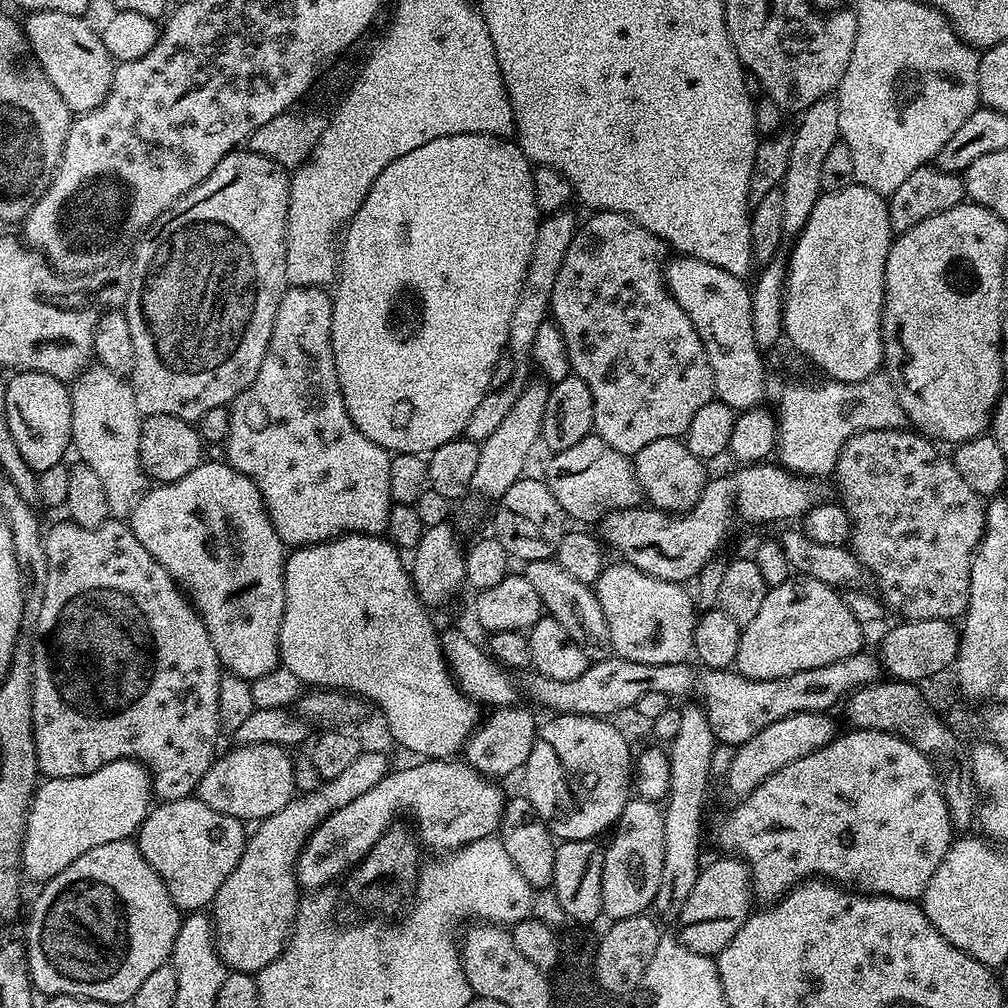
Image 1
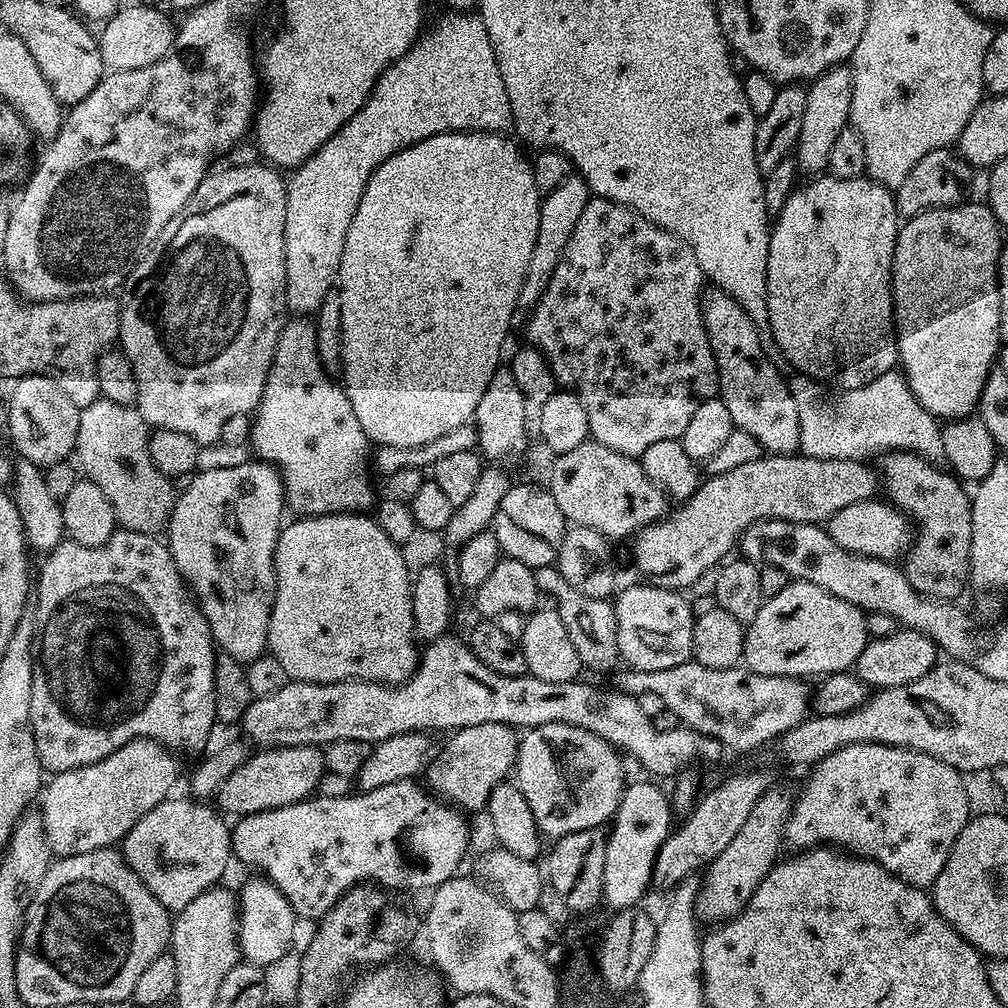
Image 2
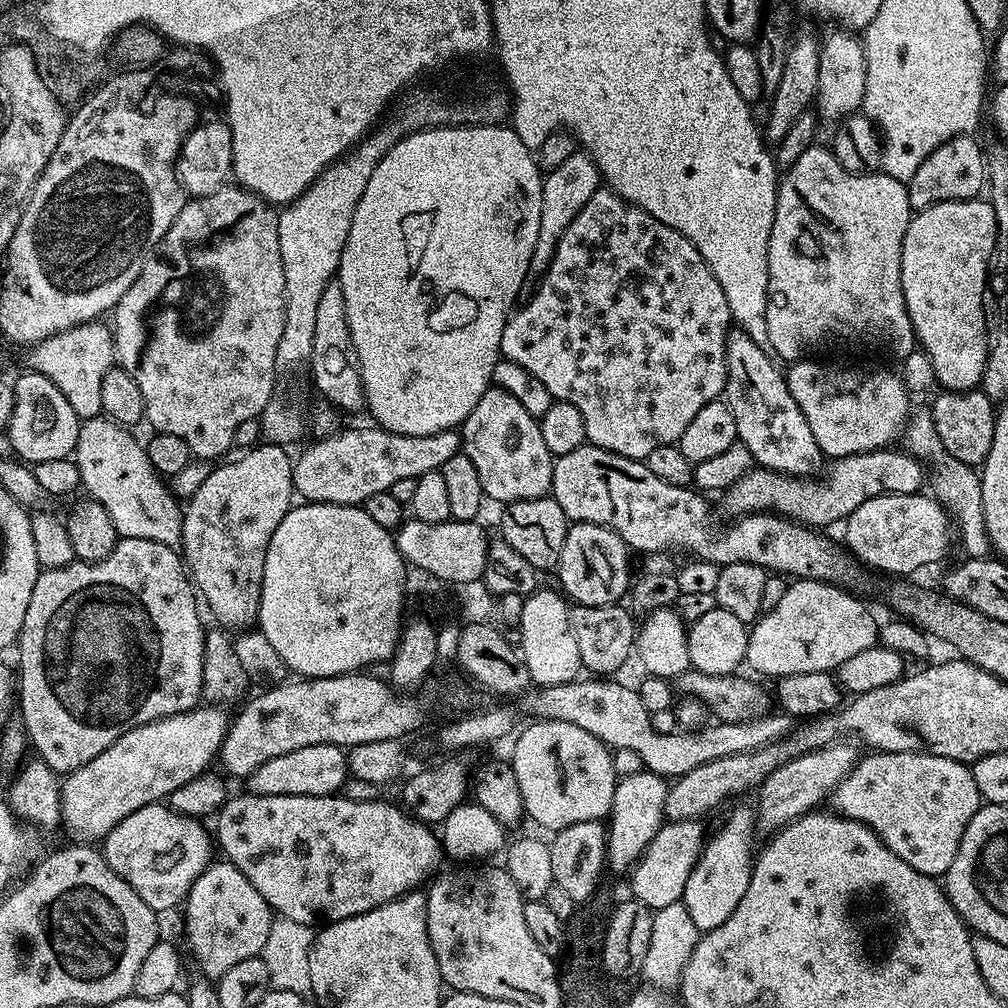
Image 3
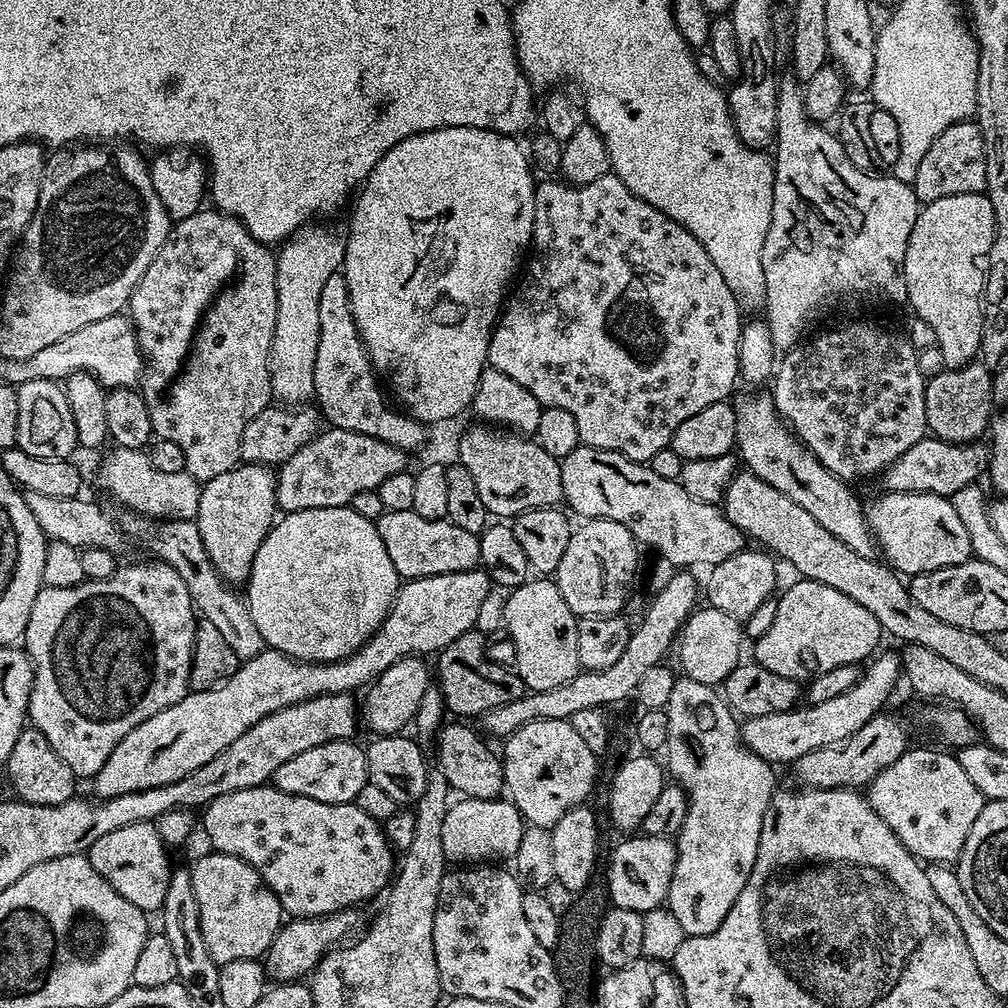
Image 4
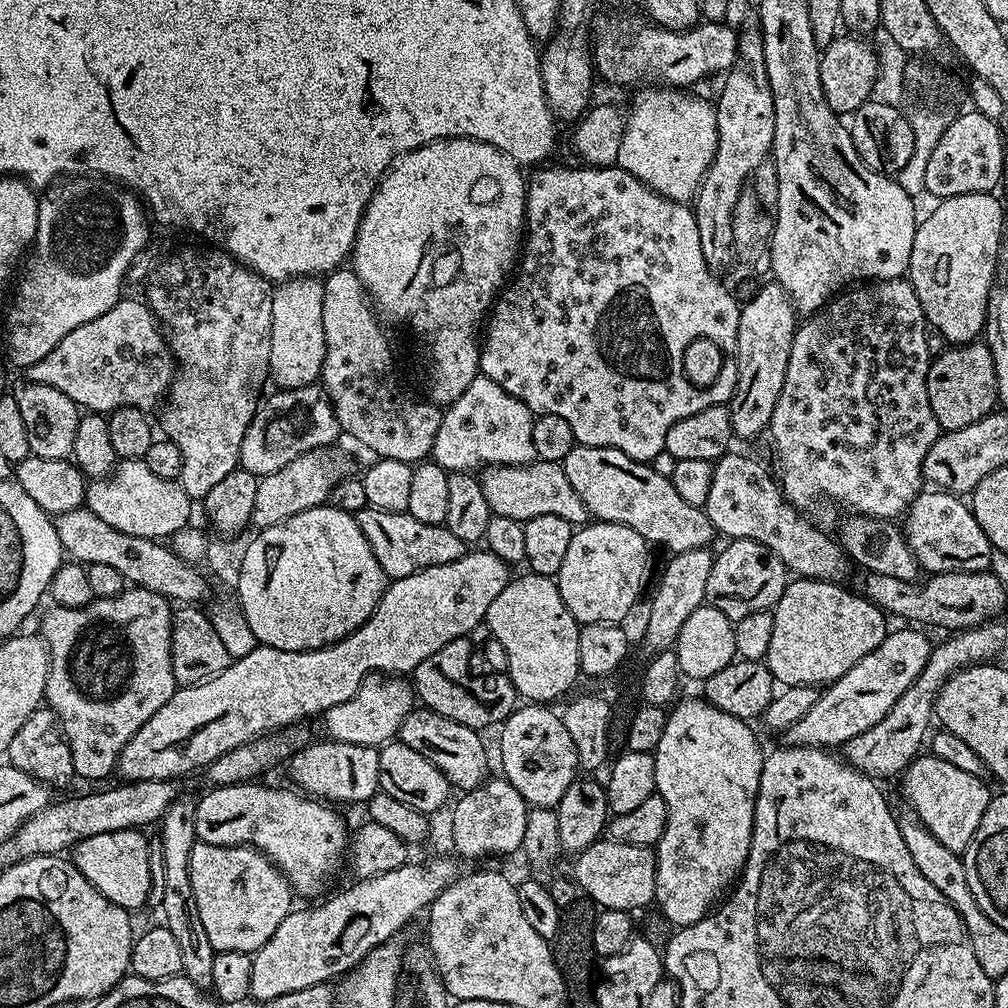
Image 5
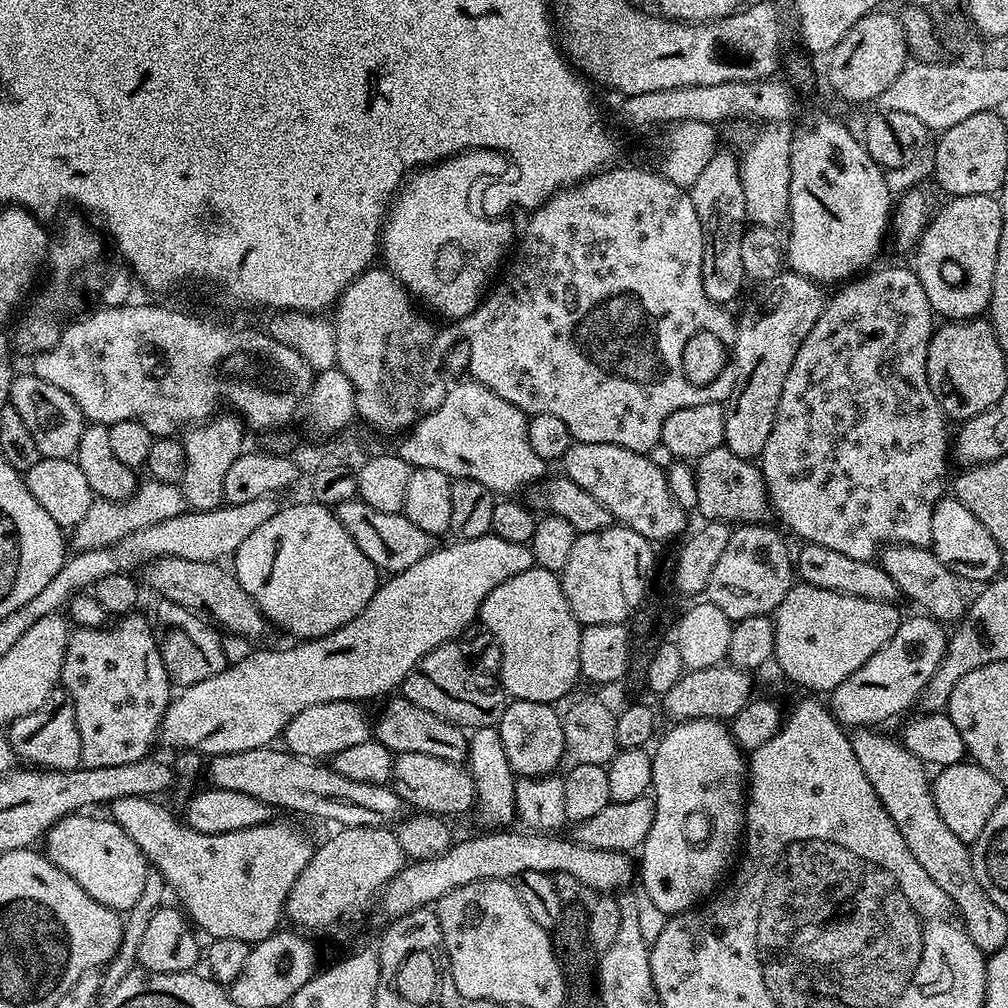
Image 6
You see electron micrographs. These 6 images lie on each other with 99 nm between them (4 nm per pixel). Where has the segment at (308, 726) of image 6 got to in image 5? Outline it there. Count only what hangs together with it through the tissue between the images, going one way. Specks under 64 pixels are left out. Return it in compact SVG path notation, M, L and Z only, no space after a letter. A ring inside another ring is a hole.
M384 678L381 684L365 682L354 698L340 700L338 706L323 709L324 728L327 739L338 742L354 742L354 746L370 746L379 749L395 741L400 735L402 722L417 707L416 690L407 679Z

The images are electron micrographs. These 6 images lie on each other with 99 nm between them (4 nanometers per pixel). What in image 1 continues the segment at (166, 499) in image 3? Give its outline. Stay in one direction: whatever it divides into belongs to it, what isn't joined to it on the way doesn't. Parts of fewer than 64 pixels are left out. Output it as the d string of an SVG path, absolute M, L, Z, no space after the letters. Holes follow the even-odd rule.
M89 366L76 377L70 388L72 394L72 439L74 452L81 461L98 474L102 490L106 490L109 513L116 518L124 518L131 513L132 507L140 499L146 488L144 468L140 465L138 442L142 417L136 408L136 394L127 379L116 376L110 370L99 366Z

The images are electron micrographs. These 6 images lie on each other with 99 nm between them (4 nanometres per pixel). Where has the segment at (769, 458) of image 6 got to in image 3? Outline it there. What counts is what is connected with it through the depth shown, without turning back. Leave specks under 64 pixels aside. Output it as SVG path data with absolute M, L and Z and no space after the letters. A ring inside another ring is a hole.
M805 358L795 361L789 367L792 369L787 369L786 379L794 402L798 402L798 410L802 410L806 423L810 426L810 434L814 434L814 442L818 442L825 457L857 456L895 445L903 437L904 427L908 425L914 408L903 378L884 368L863 372L860 368L843 368L840 364L823 364L820 360L823 359Z

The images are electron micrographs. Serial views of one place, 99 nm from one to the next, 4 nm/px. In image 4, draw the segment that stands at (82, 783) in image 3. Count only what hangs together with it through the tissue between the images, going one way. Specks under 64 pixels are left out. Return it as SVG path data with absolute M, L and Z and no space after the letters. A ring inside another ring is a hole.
M479 567L465 572L438 574L401 583L396 603L388 611L388 618L382 622L379 630L357 652L329 664L294 660L291 656L271 650L259 652L256 657L243 661L239 670L219 688L211 688L205 692L189 691L188 695L182 698L182 702L174 702L174 706L162 710L154 718L146 718L142 726L134 726L134 730L126 734L126 738L122 738L122 742L118 742L114 750L110 750L106 758L107 765L102 766L102 770L98 770L98 774L91 777L90 784L96 787L95 795L101 800L109 800L118 798L118 794L134 794L138 790L150 790L154 786L178 782L186 778L188 772L198 770L198 766L210 762L210 758L217 756L230 740L242 738L242 734L250 730L254 722L266 718L266 714L274 714L274 710L282 710L292 703L309 700L316 695L324 696L325 693L355 693L356 687L363 689L371 684L375 677L382 675L387 668L394 666L396 660L401 660L404 656L440 653L445 644L454 642L454 638L477 627L476 619L488 600L484 591L493 591L493 588L492 581L486 578Z

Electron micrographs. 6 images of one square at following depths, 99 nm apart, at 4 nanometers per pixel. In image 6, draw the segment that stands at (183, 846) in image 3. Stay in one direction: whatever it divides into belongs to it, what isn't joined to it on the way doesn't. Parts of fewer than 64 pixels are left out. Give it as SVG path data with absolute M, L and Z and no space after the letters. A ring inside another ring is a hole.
M96 814L64 816L53 824L46 833L46 855L50 863L58 866L58 870L70 874L70 878L74 878L74 882L90 894L90 898L124 914L140 899L150 865L139 844L131 840L113 820L99 820L92 815Z

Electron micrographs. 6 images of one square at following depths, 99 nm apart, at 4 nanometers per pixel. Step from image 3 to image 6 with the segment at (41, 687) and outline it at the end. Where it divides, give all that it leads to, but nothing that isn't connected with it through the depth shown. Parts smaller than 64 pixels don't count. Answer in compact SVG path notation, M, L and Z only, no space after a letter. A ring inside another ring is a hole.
M124 614L116 625L102 628L77 627L68 637L68 649L62 666L60 684L68 691L67 699L74 706L74 718L78 722L78 738L82 742L80 762L83 767L123 766L126 762L138 762L158 740L160 723L174 696L174 685L166 674L157 633L144 616Z

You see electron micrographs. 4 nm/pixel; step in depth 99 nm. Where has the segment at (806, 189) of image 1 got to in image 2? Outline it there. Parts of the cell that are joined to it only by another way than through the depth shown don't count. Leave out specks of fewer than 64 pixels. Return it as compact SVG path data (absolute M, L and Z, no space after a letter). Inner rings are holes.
M851 67L831 68L821 76L817 76L806 88L806 110L802 113L802 130L796 139L794 159L801 173L820 174L827 169L830 149L838 134L849 127L850 98L852 97Z

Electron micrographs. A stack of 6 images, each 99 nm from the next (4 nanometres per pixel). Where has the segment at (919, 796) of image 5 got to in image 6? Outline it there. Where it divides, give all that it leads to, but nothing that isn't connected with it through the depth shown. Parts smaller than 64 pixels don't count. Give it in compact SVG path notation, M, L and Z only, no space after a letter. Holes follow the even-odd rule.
M961 762L939 769L932 780L932 793L938 814L942 814L942 822L946 822L950 831L969 846L975 844L986 822L990 822L990 814L994 814L994 810L998 810L1006 798L1006 789L1000 785L998 778L975 762Z

